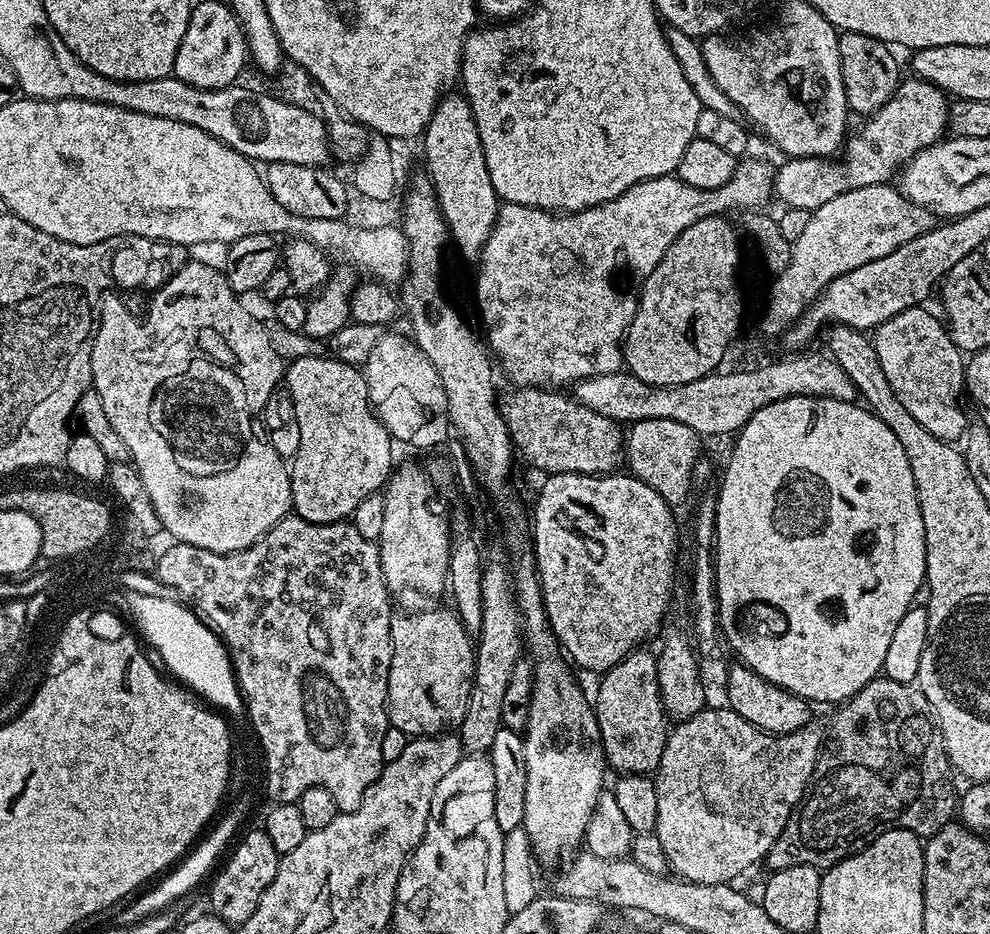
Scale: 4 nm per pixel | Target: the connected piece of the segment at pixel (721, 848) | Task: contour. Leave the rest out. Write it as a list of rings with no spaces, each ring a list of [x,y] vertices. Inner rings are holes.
[[[708,706],[697,716],[679,721],[668,733],[668,741],[664,743],[664,749],[662,750],[662,762],[654,773],[656,789],[658,790],[658,822],[656,823],[655,833],[658,842],[662,842],[662,850],[668,859],[669,869],[679,879],[689,880],[695,884],[732,884],[735,881],[735,876],[742,875],[751,864],[756,864],[759,860],[761,863],[767,857],[770,846],[774,846],[778,834],[782,834],[792,811],[796,809],[800,799],[807,792],[808,781],[812,778],[812,771],[816,765],[816,758],[821,747],[822,732],[820,736],[820,732],[815,726],[799,728],[798,731],[785,736],[773,736],[770,732],[761,732],[759,728],[755,728],[750,722],[746,722],[746,718],[742,718],[727,706],[721,706],[721,708]]]

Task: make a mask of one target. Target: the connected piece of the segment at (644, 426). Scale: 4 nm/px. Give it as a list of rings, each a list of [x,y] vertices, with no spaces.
[[[647,418],[629,423],[624,437],[624,460],[627,471],[646,482],[667,504],[679,506],[688,496],[688,479],[694,476],[694,465],[701,455],[702,436],[690,426],[670,418]]]

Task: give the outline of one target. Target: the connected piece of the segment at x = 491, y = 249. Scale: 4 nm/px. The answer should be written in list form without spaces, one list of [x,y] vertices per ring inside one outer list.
[[[744,158],[726,186],[702,190],[680,181],[679,175],[659,176],[630,186],[618,198],[581,212],[553,212],[521,204],[501,203],[496,221],[480,251],[476,268],[476,308],[484,323],[483,335],[491,355],[504,367],[515,387],[562,388],[596,375],[621,371],[622,345],[634,318],[640,287],[662,262],[666,250],[686,230],[707,216],[727,213],[727,208],[760,210],[774,196],[776,173],[764,160]]]

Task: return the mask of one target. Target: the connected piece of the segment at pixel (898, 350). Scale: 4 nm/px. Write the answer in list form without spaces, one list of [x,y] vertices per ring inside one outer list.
[[[913,306],[894,314],[886,322],[874,329],[871,337],[876,348],[878,361],[886,374],[898,402],[914,414],[917,422],[922,422],[934,438],[956,442],[965,435],[970,417],[964,413],[964,404],[960,401],[966,392],[964,382],[965,357],[956,348],[949,336],[949,329],[936,316],[927,312],[927,307]]]

